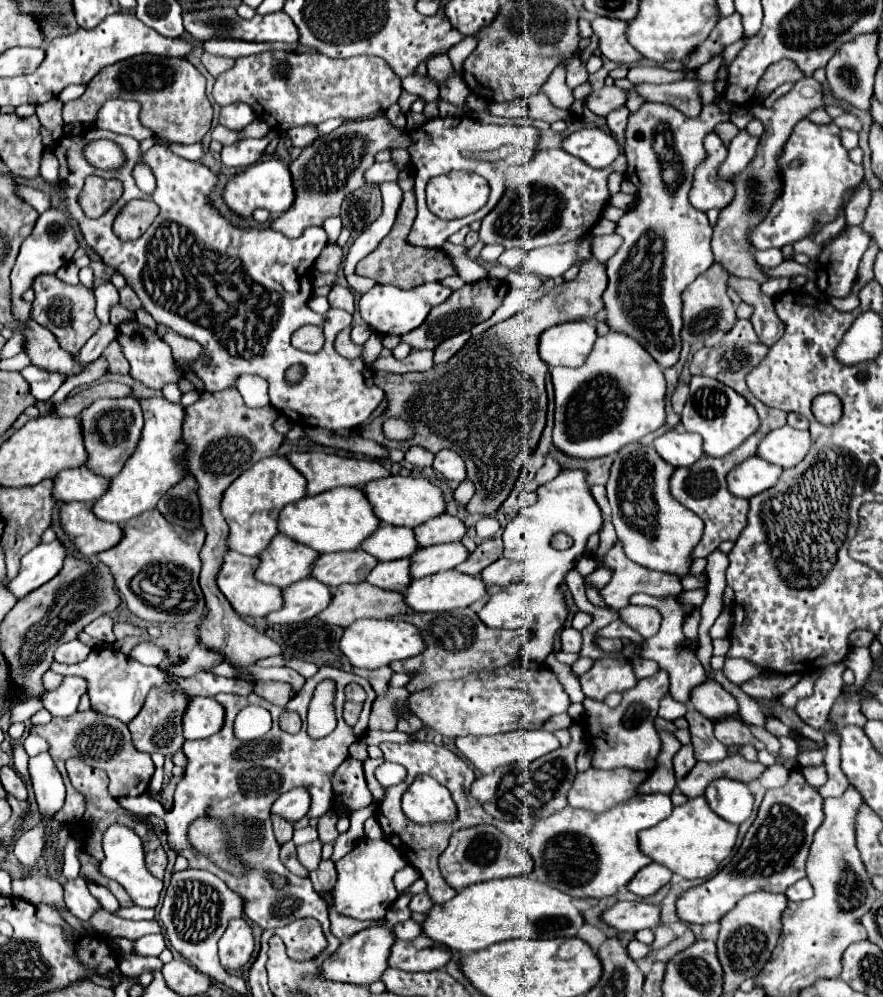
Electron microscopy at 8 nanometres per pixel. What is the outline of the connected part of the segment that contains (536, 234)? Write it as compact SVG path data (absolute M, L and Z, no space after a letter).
M560 148L556 150L538 150L534 160L526 166L510 166L506 172L506 182L508 188L498 202L498 206L482 220L480 226L480 240L484 244L502 244L504 248L522 248L522 250L532 250L540 246L550 246L550 244L564 244L578 240L588 234L588 230L600 220L604 206L608 204L608 176L612 172L626 172L626 156L620 154L614 164L608 168L592 168L584 164L584 160L562 152Z

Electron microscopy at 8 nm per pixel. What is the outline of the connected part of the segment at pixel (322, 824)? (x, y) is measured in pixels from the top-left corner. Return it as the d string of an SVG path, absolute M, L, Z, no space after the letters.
M326 812L320 820L318 820L318 832L320 832L320 840L334 844L334 840L338 838L338 830L336 830L336 822L338 816L334 812Z

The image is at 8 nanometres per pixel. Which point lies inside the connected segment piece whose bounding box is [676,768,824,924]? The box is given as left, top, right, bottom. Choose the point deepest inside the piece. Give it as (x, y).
(772, 857)

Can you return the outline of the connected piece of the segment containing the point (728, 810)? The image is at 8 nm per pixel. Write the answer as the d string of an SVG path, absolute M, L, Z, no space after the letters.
M720 778L706 788L706 800L710 808L724 820L732 824L742 824L750 818L754 796L744 782Z

